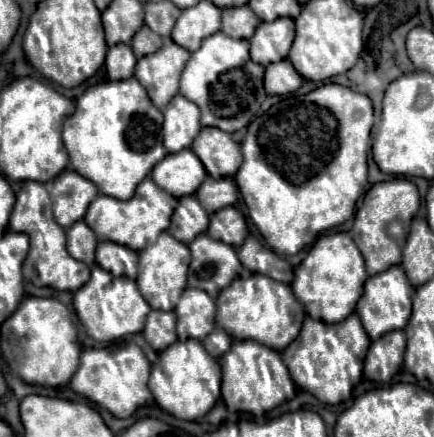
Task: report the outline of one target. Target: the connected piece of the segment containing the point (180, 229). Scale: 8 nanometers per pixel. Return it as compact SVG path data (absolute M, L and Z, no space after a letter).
M185 195L179 199L179 207L173 211L169 233L181 243L191 243L197 235L207 231L209 217L193 195Z

